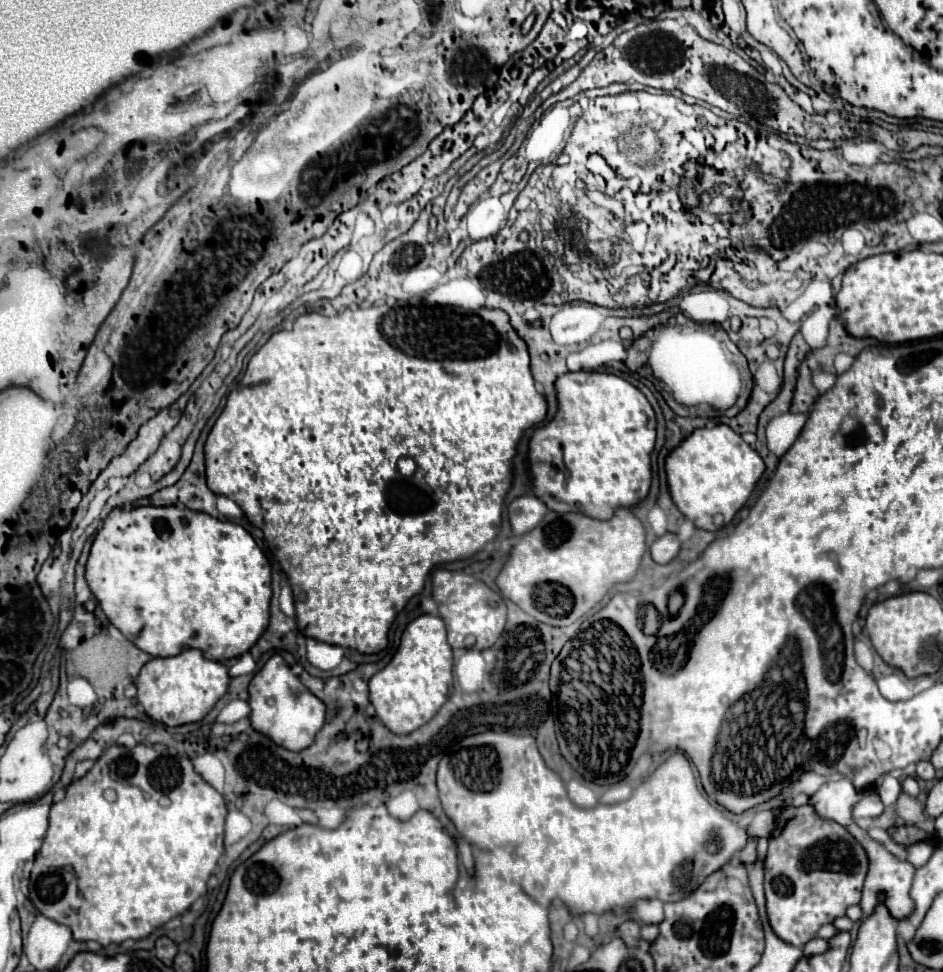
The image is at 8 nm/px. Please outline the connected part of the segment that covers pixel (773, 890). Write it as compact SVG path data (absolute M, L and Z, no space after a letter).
M787 806L777 814L775 830L769 836L769 850L765 858L765 898L767 898L767 918L773 932L787 944L803 948L805 942L817 936L823 924L845 916L851 904L859 904L861 888L867 872L865 850L849 836L839 824L821 820L811 806L793 808Z

